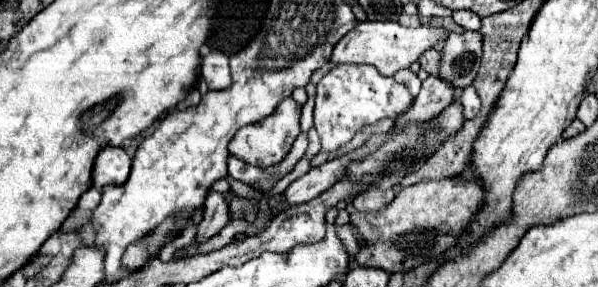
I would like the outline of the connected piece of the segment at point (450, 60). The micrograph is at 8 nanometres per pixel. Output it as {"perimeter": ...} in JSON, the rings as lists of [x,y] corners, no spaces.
{"perimeter":[[[465,31],[463,35],[449,33],[439,61],[439,77],[447,79],[453,87],[471,85],[479,71],[481,45],[483,39],[477,31]]]}

